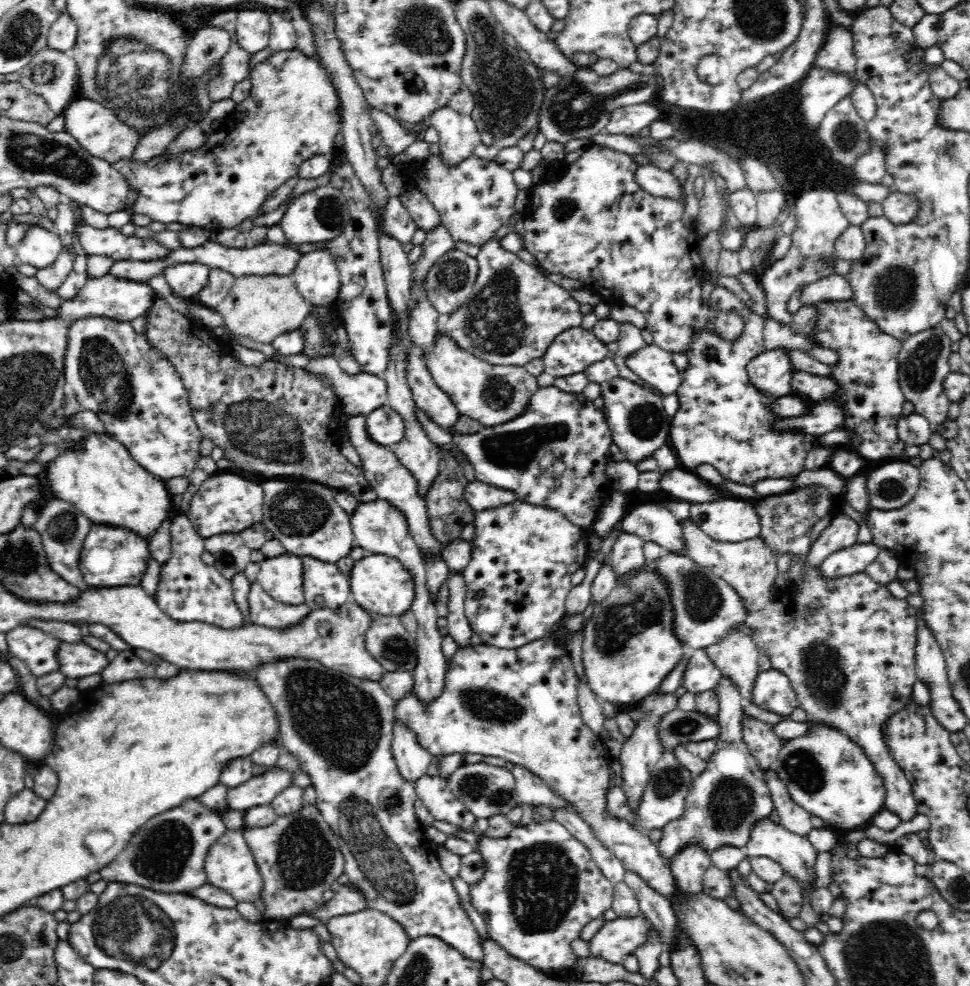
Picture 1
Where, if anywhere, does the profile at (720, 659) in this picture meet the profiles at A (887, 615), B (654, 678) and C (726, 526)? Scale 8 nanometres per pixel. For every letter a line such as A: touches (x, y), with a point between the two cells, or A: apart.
A: touches (755, 645)
B: apart
C: apart

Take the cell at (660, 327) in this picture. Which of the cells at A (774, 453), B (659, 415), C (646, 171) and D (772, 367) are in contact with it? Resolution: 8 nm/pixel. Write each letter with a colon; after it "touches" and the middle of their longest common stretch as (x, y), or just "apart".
A: touches (715, 330)
B: apart
C: touches (652, 193)
D: apart

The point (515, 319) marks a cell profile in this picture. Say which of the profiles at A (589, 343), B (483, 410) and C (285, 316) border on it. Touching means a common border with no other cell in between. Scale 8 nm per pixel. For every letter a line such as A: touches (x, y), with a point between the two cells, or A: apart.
A: touches (558, 335)
B: touches (479, 357)
C: apart

